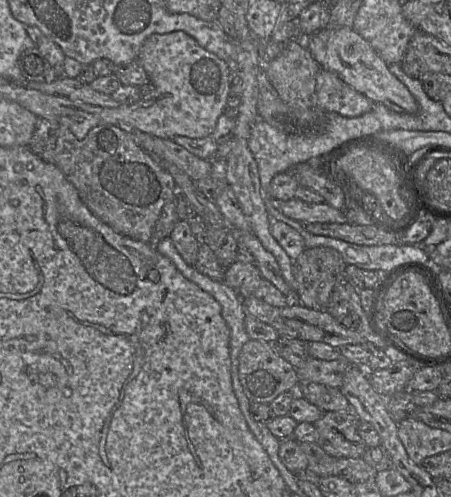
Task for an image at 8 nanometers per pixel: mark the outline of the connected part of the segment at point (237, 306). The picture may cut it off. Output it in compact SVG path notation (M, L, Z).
M171 237L162 239L156 249L161 255L169 258L185 278L212 295L221 305L222 316L230 329L231 368L233 365L239 365L241 349L250 340L245 329L247 312L243 300L224 282L215 281L188 265L178 253Z

